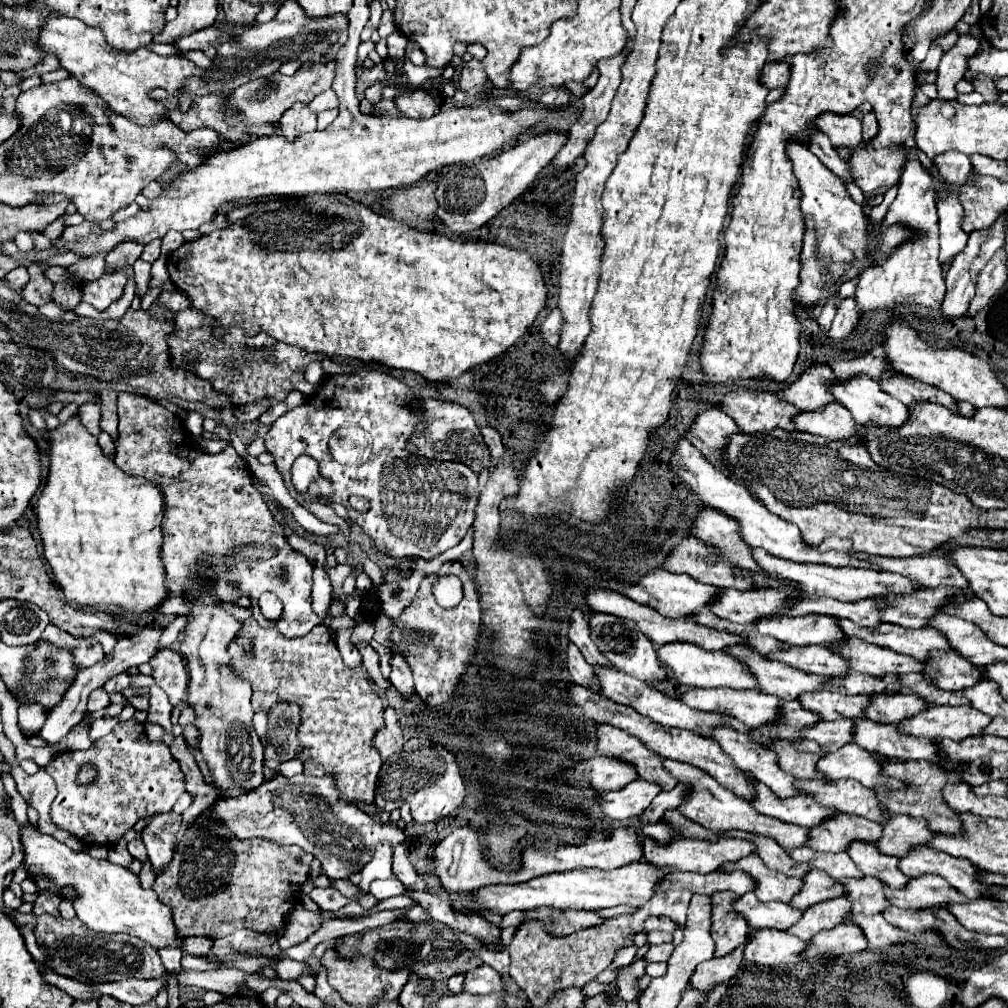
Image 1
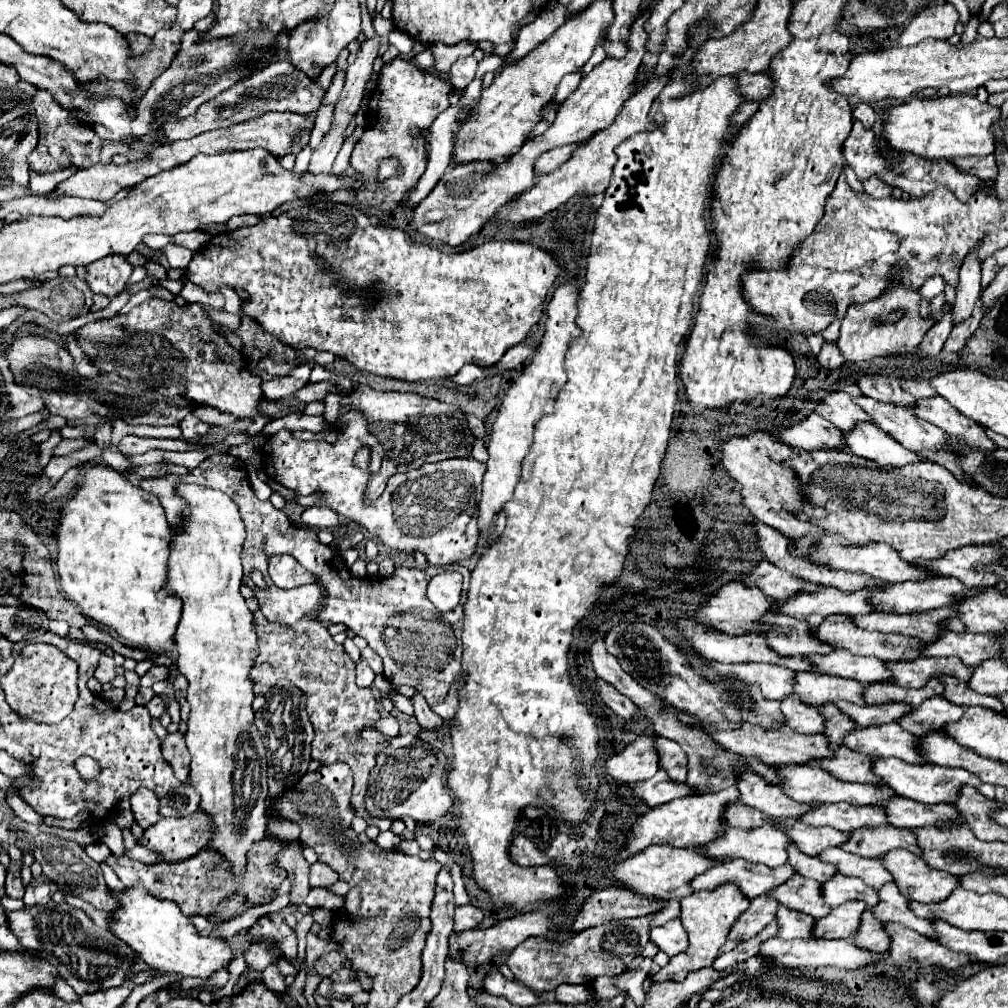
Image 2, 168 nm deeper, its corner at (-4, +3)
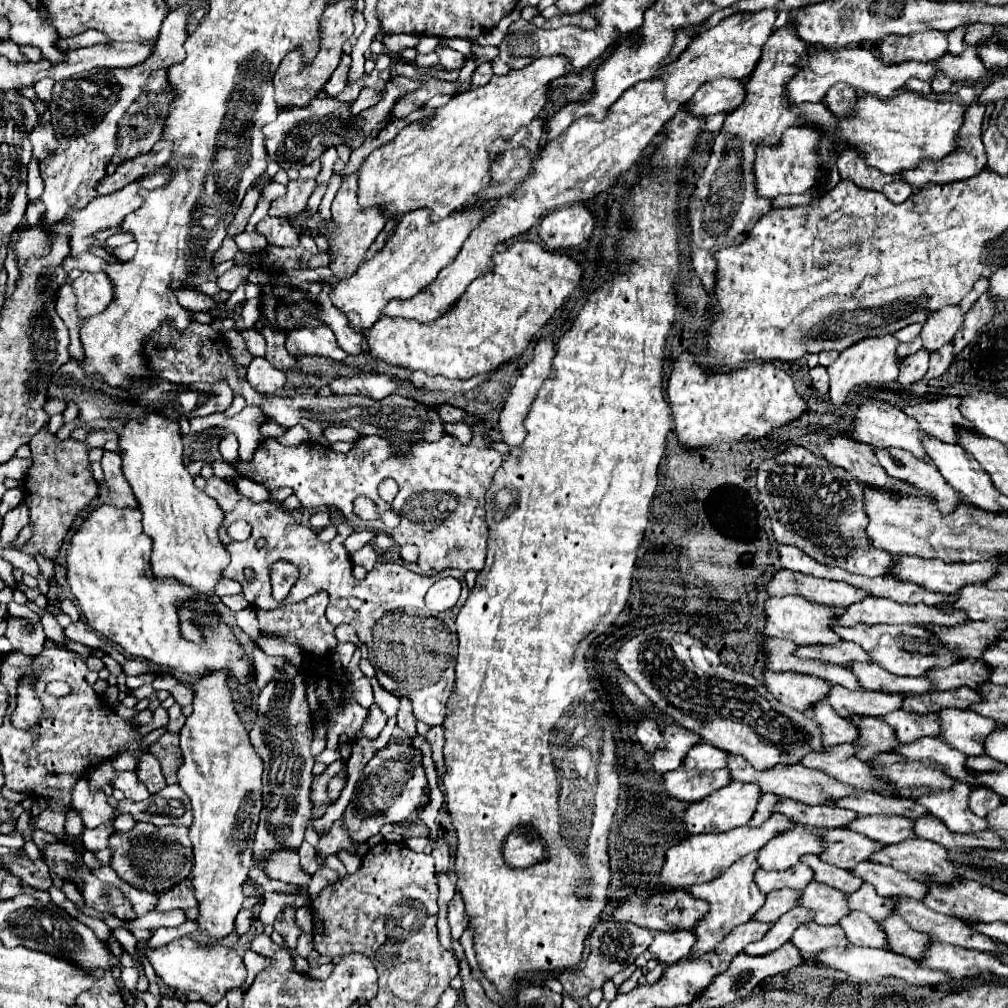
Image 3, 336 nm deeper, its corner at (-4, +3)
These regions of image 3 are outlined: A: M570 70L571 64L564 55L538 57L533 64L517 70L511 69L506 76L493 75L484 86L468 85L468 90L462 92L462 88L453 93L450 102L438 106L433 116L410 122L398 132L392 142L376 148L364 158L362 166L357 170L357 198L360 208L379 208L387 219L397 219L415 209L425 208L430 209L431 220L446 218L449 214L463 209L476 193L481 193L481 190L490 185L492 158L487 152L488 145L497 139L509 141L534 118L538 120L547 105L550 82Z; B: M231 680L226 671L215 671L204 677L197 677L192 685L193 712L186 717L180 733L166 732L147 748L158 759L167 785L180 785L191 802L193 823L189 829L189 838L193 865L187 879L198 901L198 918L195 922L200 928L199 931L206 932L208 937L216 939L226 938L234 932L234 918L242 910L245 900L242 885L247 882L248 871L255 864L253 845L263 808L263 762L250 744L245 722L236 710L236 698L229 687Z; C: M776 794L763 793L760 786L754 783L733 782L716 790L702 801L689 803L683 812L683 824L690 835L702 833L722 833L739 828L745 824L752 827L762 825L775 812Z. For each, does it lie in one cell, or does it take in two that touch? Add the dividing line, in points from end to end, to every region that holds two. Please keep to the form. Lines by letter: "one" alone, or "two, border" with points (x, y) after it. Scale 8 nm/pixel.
A: one
B: two, border (179, 734), (182, 763), (176, 772), (177, 782)
C: two, border (763, 793), (756, 808), (749, 823)

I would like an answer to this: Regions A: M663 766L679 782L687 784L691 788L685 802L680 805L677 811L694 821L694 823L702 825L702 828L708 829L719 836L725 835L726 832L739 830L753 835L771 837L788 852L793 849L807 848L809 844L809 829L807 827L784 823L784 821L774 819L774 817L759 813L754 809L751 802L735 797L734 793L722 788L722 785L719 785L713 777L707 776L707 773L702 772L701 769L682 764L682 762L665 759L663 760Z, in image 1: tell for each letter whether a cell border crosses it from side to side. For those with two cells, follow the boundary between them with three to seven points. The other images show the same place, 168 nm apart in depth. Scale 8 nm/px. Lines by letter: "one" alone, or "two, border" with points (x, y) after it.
A: one

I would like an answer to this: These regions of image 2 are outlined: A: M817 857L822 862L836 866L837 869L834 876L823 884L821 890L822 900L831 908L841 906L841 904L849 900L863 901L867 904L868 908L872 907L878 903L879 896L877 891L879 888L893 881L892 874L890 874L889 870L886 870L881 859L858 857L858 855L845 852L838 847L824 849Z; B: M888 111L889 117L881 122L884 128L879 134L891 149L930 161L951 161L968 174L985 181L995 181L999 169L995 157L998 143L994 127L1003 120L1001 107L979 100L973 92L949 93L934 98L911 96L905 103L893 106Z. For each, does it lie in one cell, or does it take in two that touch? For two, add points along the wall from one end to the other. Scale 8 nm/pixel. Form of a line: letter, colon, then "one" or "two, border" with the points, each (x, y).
A: two, border (836, 871), (859, 877), (876, 891)
B: two, border (994, 155), (959, 156), (951, 161)

